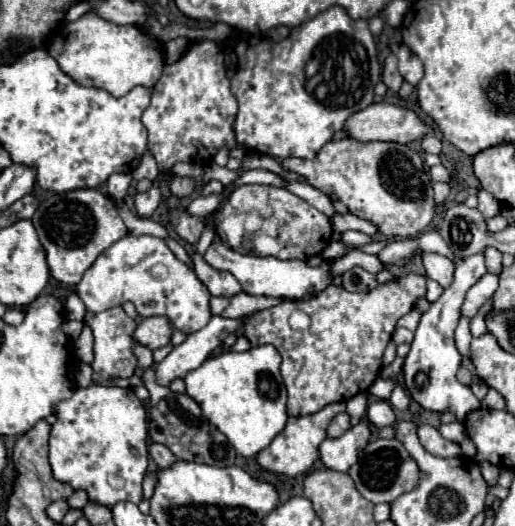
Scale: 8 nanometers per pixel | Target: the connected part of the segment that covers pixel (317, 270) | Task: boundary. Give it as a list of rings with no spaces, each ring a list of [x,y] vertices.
[[[213,241],[205,253],[205,261],[219,269],[229,271],[235,279],[243,285],[243,291],[249,295],[265,295],[265,297],[279,297],[279,299],[303,299],[305,295],[317,295],[333,283],[331,263],[323,261],[317,267],[309,267],[305,261],[279,261],[275,257],[257,257],[257,255],[243,255],[221,241]]]

